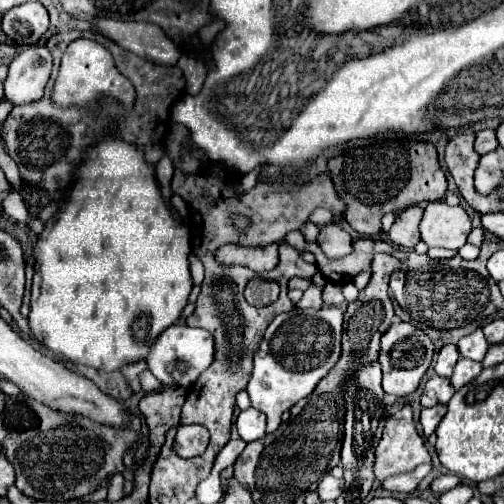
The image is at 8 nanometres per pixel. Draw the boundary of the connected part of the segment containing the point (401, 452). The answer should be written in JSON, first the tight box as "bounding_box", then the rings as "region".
{"bounding_box":[374,404,430,482],"region":[[[406,404],[386,422],[382,440],[376,446],[374,476],[378,482],[384,482],[388,476],[412,472],[418,464],[424,464],[428,460],[430,452],[426,450],[424,440],[416,432],[412,408],[410,404]]]}

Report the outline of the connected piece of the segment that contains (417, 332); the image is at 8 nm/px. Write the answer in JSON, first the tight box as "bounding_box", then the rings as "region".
{"bounding_box":[378,322,434,396],"region":[[[410,322],[392,324],[382,334],[382,346],[380,346],[380,356],[378,356],[378,362],[382,364],[382,374],[384,374],[384,378],[382,378],[384,392],[394,394],[394,396],[412,394],[418,388],[426,370],[430,368],[432,354],[434,354],[434,346],[424,330],[420,330],[418,326],[414,326]]]}

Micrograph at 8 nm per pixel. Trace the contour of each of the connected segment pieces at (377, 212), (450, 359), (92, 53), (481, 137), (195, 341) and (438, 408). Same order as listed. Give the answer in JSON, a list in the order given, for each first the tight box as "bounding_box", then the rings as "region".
[{"bounding_box":[328,134,448,236],"region":[[[404,134],[364,138],[354,146],[340,150],[340,154],[328,158],[328,176],[332,178],[338,196],[346,202],[346,222],[362,236],[378,234],[380,218],[386,212],[400,212],[412,204],[442,200],[448,186],[434,144]]]},{"bounding_box":[434,344,460,378],"region":[[[446,344],[446,346],[438,352],[438,360],[436,360],[436,366],[434,366],[436,374],[450,378],[450,376],[452,376],[452,370],[454,370],[454,366],[456,366],[456,362],[458,362],[458,358],[460,358],[458,348],[456,348],[454,344]]]},{"bounding_box":[52,40,136,108],"region":[[[74,40],[64,52],[64,58],[60,64],[60,74],[54,84],[52,100],[58,106],[88,108],[100,96],[112,96],[112,98],[120,100],[126,108],[132,108],[136,92],[134,92],[134,86],[130,84],[130,80],[116,70],[110,52],[102,44],[98,44],[94,40]]]},{"bounding_box":[474,128,498,156],"region":[[[486,128],[486,130],[480,130],[476,132],[476,142],[474,142],[474,150],[482,156],[486,152],[492,152],[498,148],[498,140],[496,140],[496,132]]]},{"bounding_box":[146,324,214,388],"region":[[[186,324],[170,326],[166,328],[150,346],[150,352],[146,356],[146,366],[152,370],[154,376],[160,378],[166,386],[184,386],[188,388],[198,380],[198,376],[210,366],[214,360],[214,340],[212,334],[202,328],[190,328]]]},{"bounding_box":[420,404,446,436],"region":[[[436,404],[436,406],[430,406],[430,408],[422,408],[420,424],[424,428],[424,436],[430,436],[436,430],[436,426],[442,420],[444,414],[446,414],[446,406],[444,404]]]}]

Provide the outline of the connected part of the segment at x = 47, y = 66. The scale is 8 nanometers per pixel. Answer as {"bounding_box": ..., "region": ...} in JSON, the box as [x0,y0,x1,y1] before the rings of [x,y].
{"bounding_box":[4,46,52,106],"region":[[[26,46],[18,56],[10,62],[8,78],[4,80],[4,98],[12,102],[12,106],[26,106],[38,102],[44,96],[44,86],[52,72],[52,54],[46,46]]]}

